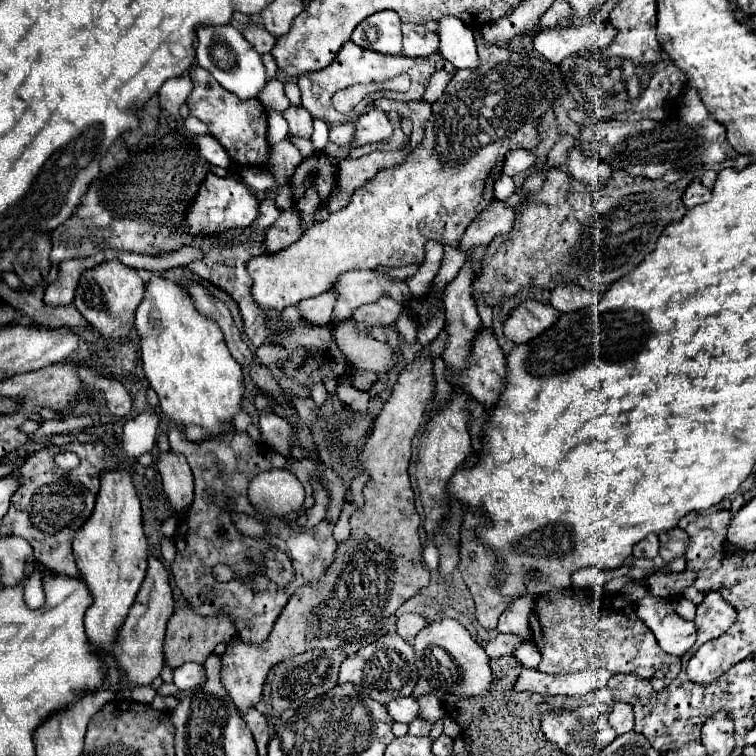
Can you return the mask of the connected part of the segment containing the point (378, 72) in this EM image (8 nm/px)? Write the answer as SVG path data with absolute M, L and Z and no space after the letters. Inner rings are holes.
M346 42L342 46L342 50L338 52L338 56L334 58L334 62L320 70L320 72L312 72L312 74L304 74L298 78L298 86L300 86L300 92L302 92L302 106L314 116L314 118L320 118L320 120L328 120L332 124L342 124L342 122L354 122L360 114L364 114L364 110L378 98L394 98L394 100L420 100L422 94L424 94L424 88L428 84L428 78L436 72L436 70L442 70L444 66L444 58L442 54L432 54L430 58L408 58L404 54L398 54L398 56L390 56L390 54L380 54L380 52L372 52L372 50L366 50L366 48L360 48L356 46L354 42ZM398 74L410 74L412 78L412 86L408 92L404 94L398 94L398 92L374 92L374 94L368 94L352 112L348 114L340 114L334 110L332 106L332 96L338 92L338 90L344 90L348 86L354 86L354 84L376 84L376 82L384 82L388 78L394 78Z

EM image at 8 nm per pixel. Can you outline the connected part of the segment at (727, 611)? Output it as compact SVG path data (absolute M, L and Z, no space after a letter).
M708 592L704 602L698 606L694 620L698 628L698 644L702 644L704 640L718 638L718 634L726 632L734 624L734 620L736 610L732 610L732 606L728 606L728 602L724 602L718 592Z

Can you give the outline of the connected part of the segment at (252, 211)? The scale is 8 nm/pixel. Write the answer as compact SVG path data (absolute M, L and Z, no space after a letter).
M208 174L186 218L190 234L218 234L232 228L248 228L258 218L258 198L246 184L236 178Z

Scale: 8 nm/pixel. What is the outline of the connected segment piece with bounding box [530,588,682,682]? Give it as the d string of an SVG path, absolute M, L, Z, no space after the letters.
M566 588L566 590L552 590L548 594L544 594L542 598L538 598L536 608L530 616L530 628L534 632L534 644L538 646L538 650L542 652L542 662L538 666L540 672L548 672L548 674L570 674L570 672L578 672L578 670L586 670L588 666L602 666L606 670L610 670L612 674L638 674L642 678L654 678L656 670L664 670L666 672L666 682L674 680L680 674L682 662L678 656L668 656L656 642L652 630L640 622L640 618L636 618L636 612L594 612L594 608L590 606L582 606L582 602L578 598L574 598L574 594L570 592L580 592L576 588Z

